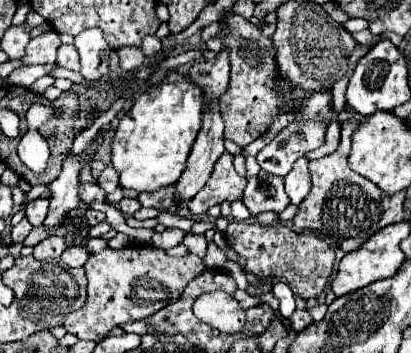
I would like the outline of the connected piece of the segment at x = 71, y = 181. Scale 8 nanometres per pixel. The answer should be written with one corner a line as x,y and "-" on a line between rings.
71,153
65,155
61,175
49,185
49,191
51,191
53,197
51,197
51,207
49,207
47,219
45,219
45,223
43,223
47,229
63,225
65,215
81,203
81,201
77,199
79,171
81,171
81,165
79,165
77,157
73,157

